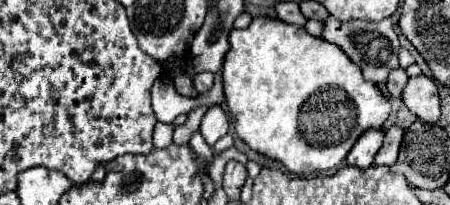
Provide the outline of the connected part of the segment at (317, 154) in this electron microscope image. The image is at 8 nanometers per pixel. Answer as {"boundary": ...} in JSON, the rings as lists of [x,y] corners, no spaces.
{"boundary":[[[254,17],[250,27],[246,29],[232,29],[230,35],[228,35],[228,43],[230,43],[230,49],[224,57],[224,63],[222,63],[222,85],[224,85],[224,99],[226,99],[226,105],[230,109],[230,115],[234,119],[234,129],[238,133],[238,137],[254,151],[270,157],[270,159],[276,159],[280,161],[290,173],[294,175],[312,175],[316,171],[328,171],[328,169],[334,169],[338,167],[348,151],[352,149],[352,145],[356,143],[356,139],[360,137],[362,131],[374,127],[374,129],[382,129],[384,121],[388,119],[390,115],[390,103],[388,99],[382,95],[382,91],[378,89],[378,85],[366,81],[362,77],[362,71],[358,69],[358,65],[354,65],[350,61],[350,57],[346,57],[342,53],[342,49],[338,49],[336,45],[320,39],[320,37],[312,37],[304,27],[296,27],[296,25],[286,25],[284,21],[278,21],[278,19],[270,19],[270,17]]]}

